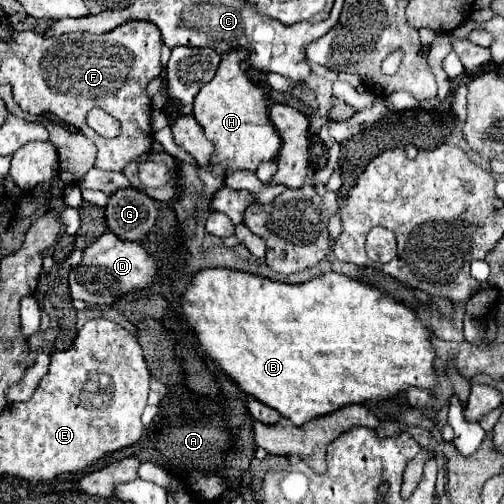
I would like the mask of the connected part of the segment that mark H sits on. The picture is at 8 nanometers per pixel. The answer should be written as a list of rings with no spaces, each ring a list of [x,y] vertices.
[[[231,50],[221,56],[217,76],[201,88],[197,100],[193,102],[193,116],[199,120],[207,140],[211,140],[215,148],[209,160],[209,170],[223,182],[237,170],[257,172],[261,162],[275,162],[281,148],[281,138],[269,120],[265,96],[245,74],[245,56],[245,50]]]

